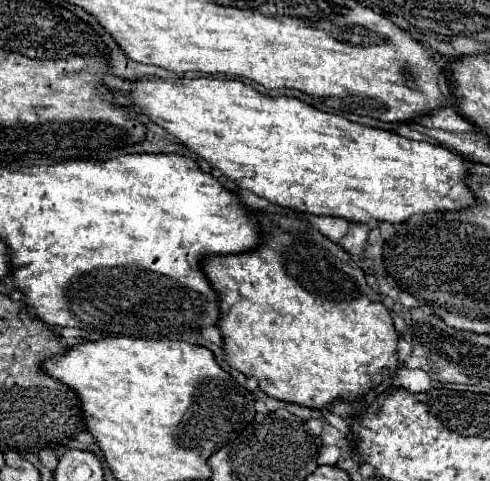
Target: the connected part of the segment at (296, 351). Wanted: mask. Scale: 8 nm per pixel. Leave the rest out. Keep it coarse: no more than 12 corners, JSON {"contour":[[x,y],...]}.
{"contour":[[259,212],[205,258],[225,360],[277,400],[355,402],[401,368],[365,272]]}

